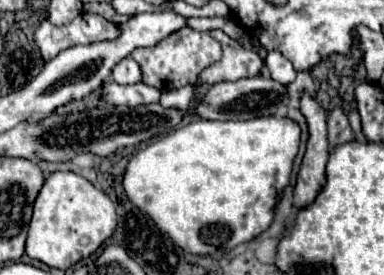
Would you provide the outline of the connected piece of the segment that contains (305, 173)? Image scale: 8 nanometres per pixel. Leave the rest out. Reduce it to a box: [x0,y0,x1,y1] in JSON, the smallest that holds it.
[294,91,328,207]

